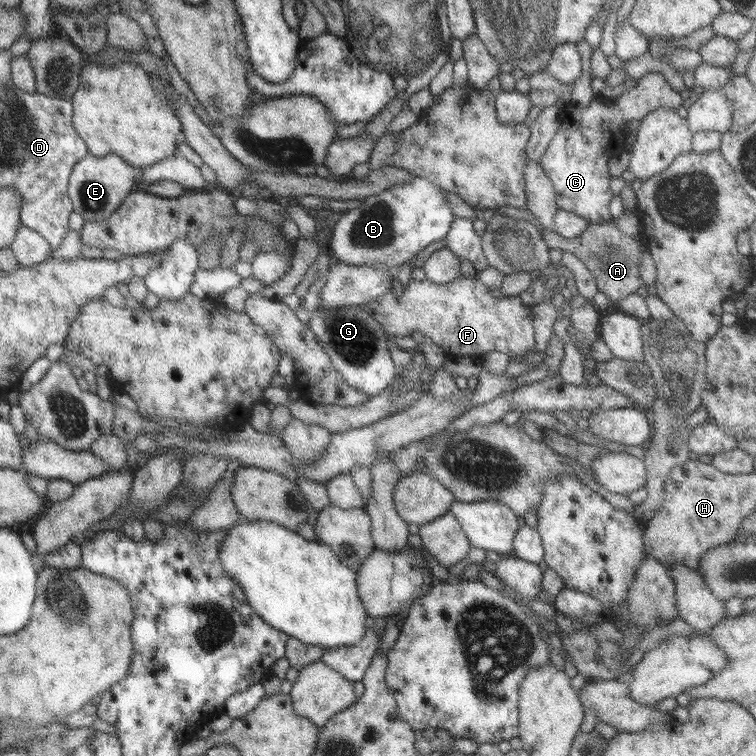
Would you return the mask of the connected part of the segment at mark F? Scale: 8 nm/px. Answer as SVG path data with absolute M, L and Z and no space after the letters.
M460 274L458 278L448 284L430 282L428 279L418 281L411 278L407 288L400 296L395 296L392 289L384 292L376 300L364 305L364 309L384 327L386 334L391 338L396 336L410 336L412 332L422 332L424 336L432 339L434 344L443 348L446 356L459 360L463 357L478 358L488 352L496 351L507 354L512 358L524 355L528 350L536 352L536 340L534 338L533 306L526 305L518 296L504 297L498 290L491 290L486 282L477 278L469 278Z

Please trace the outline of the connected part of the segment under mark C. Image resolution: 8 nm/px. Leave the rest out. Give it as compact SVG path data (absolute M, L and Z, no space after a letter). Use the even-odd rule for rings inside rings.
M651 72L639 78L636 86L625 89L611 106L604 104L604 100L599 96L587 108L567 104L559 118L561 126L539 161L544 173L553 182L559 208L585 218L590 223L607 223L614 220L609 208L614 192L610 186L608 162L627 150L625 138L628 133L625 123L630 120L638 122L633 132L636 135L640 122L650 112L658 108L678 110L683 102L680 92L672 89L662 73Z

